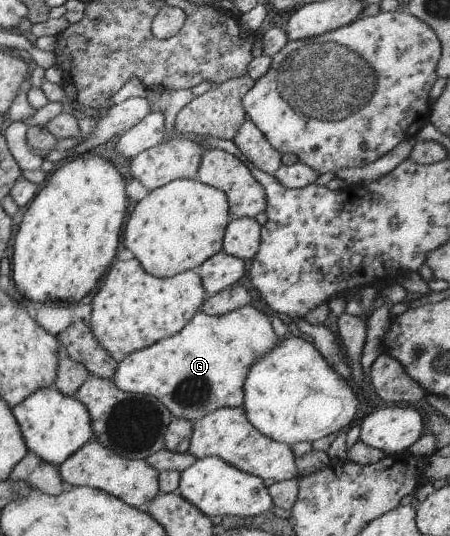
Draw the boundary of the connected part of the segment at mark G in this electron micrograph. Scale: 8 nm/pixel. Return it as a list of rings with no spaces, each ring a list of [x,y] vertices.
[[[249,304],[220,317],[204,315],[199,311],[178,333],[121,358],[110,380],[118,391],[150,396],[152,400],[161,403],[168,415],[194,423],[216,409],[240,407],[242,381],[248,375],[250,365],[256,361],[256,357],[268,353],[268,349],[272,349],[278,339],[267,316]]]

